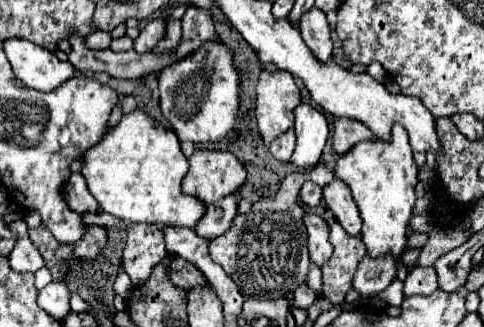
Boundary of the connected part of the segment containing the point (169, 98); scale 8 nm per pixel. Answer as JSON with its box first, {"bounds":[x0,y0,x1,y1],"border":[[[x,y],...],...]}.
{"bounds":[160,43,240,141],"border":[[[206,43],[190,57],[166,67],[160,77],[160,109],[180,141],[220,141],[236,121],[240,107],[240,77],[224,43]]]}

